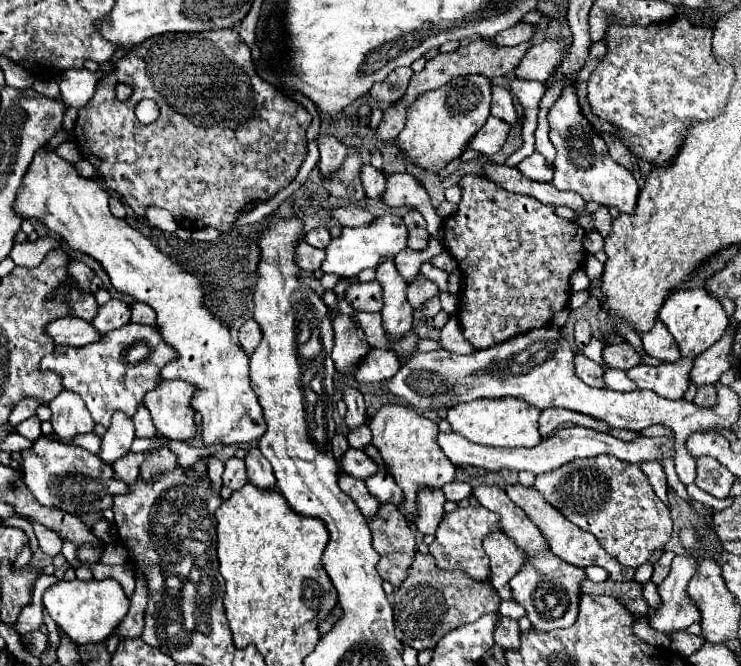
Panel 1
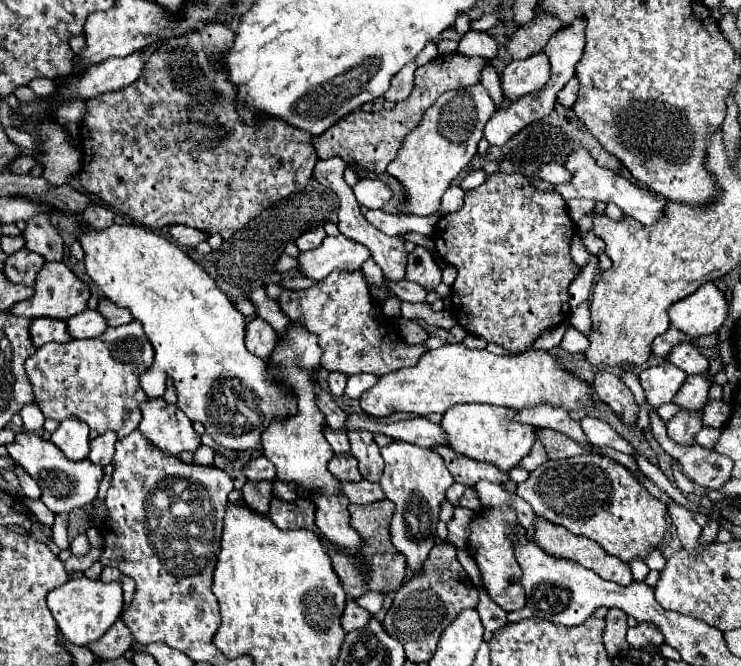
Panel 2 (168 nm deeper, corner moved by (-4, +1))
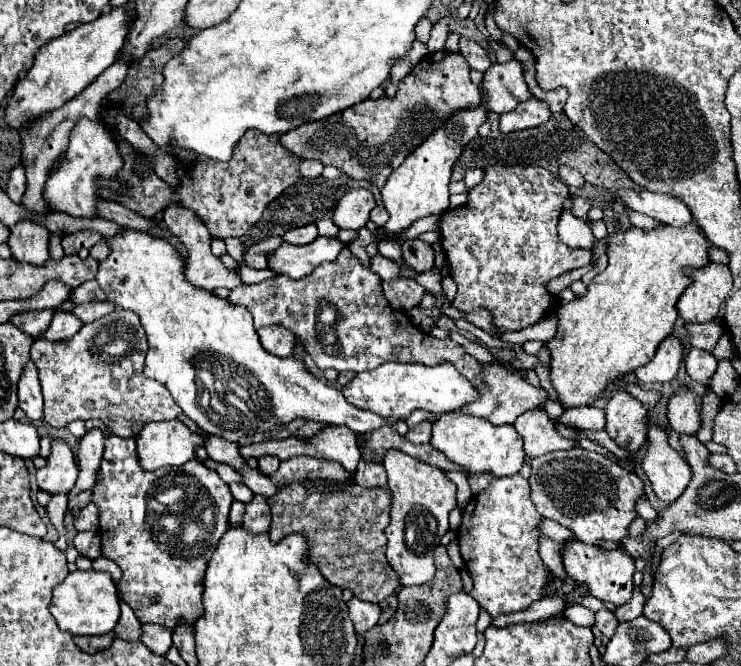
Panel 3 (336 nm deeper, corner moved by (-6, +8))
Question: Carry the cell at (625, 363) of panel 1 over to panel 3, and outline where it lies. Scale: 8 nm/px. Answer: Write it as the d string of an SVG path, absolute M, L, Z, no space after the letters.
M717 321L691 323L691 325L687 325L687 329L689 329L689 337L691 337L693 347L709 351L709 353L715 349L715 345L723 333L723 327Z

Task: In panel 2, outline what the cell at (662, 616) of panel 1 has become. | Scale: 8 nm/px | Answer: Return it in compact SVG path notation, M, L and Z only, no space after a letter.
M641 622L635 628L627 630L627 642L631 648L643 648L647 644L655 644L661 646L663 644L663 634L657 626L653 626L651 622Z

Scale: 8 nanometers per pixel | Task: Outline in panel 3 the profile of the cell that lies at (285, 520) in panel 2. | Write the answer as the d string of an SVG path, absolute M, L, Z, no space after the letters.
M291 483L281 487L267 503L273 517L269 529L271 543L279 543L291 533L303 535L309 545L309 561L331 585L349 589L357 599L371 603L381 603L399 589L399 577L385 559L385 527L391 509L387 487L383 491L371 491L349 483L335 489L319 489Z

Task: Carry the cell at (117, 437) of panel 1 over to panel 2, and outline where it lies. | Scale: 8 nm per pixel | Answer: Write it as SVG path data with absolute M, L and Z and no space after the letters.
M107 432L107 434L91 440L89 460L95 462L97 466L109 464L113 460L113 454L115 454L115 442L117 442L117 434L113 434L113 432Z

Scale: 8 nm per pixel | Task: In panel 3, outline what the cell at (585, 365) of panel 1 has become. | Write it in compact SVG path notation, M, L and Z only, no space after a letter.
M615 393L605 407L607 435L629 453L637 453L647 439L647 409L629 393Z

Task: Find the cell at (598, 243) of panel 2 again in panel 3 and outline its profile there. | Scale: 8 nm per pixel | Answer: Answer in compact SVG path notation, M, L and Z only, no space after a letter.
M575 195L575 197L573 197L571 213L573 213L575 217L579 217L579 219L587 221L587 211L589 211L589 209L591 209L591 205L589 205L589 201L587 201L585 197L579 197L579 195Z

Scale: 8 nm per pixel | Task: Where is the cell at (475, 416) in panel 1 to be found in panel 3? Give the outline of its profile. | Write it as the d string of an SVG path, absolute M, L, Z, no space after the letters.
M447 413L441 415L439 421L433 423L433 437L431 445L441 451L451 463L465 467L467 475L481 475L491 473L493 477L509 477L519 473L525 453L523 453L523 439L513 429L513 425L491 425L485 419L463 415L463 413Z

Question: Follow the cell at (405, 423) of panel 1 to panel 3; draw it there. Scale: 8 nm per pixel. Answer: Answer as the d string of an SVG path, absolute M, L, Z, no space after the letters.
M387 451L383 467L389 477L391 491L391 521L385 529L387 535L387 561L399 575L403 587L429 583L435 575L433 551L441 537L449 531L449 513L457 507L455 483L451 483L441 469L415 463L401 451Z

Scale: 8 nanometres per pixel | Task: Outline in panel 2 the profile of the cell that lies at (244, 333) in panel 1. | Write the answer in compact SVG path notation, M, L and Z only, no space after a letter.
M253 318L247 324L247 336L245 336L245 346L259 358L267 360L269 354L273 352L273 346L277 344L277 332L263 320L263 318Z

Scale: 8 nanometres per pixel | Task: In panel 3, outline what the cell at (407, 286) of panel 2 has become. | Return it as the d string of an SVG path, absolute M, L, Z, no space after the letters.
M377 253L375 257L371 257L369 263L371 263L371 271L377 273L383 281L399 277L399 267L397 267L397 263L393 263L391 259L387 259L387 257L379 255L379 253Z

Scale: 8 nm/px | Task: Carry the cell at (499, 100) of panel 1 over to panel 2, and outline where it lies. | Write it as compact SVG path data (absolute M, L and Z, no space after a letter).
M485 66L485 72L483 72L483 78L481 78L481 84L489 90L489 94L491 94L491 100L495 102L495 106L499 108L501 104L503 104L503 92L501 92L501 80L499 80L499 76L497 76L497 72L495 72L495 68L493 66Z

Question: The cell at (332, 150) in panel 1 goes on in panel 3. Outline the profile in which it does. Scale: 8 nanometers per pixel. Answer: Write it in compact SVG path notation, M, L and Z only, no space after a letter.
M301 161L299 171L301 171L301 175L303 175L303 177L311 179L311 177L319 177L319 175L321 175L323 165L321 165L321 163L315 163L315 161Z

